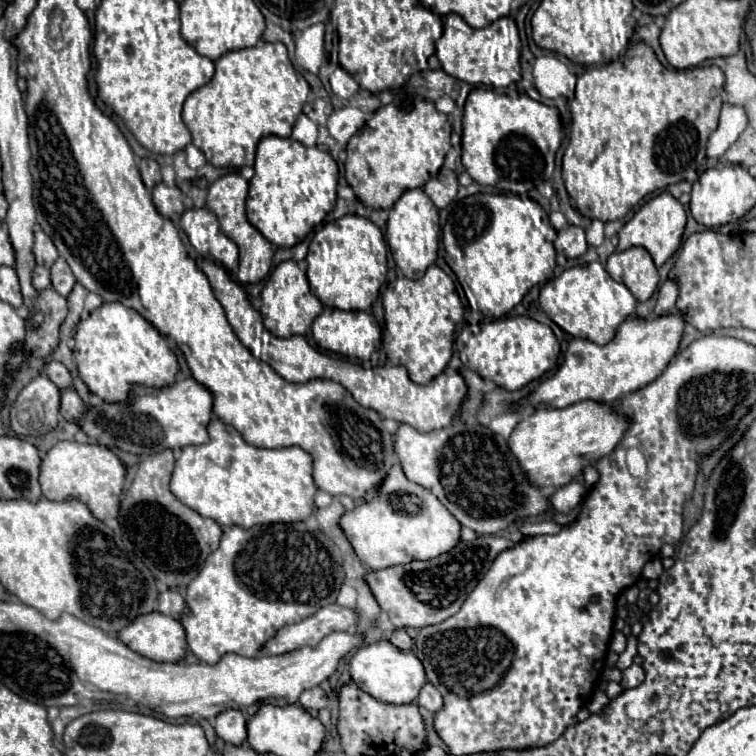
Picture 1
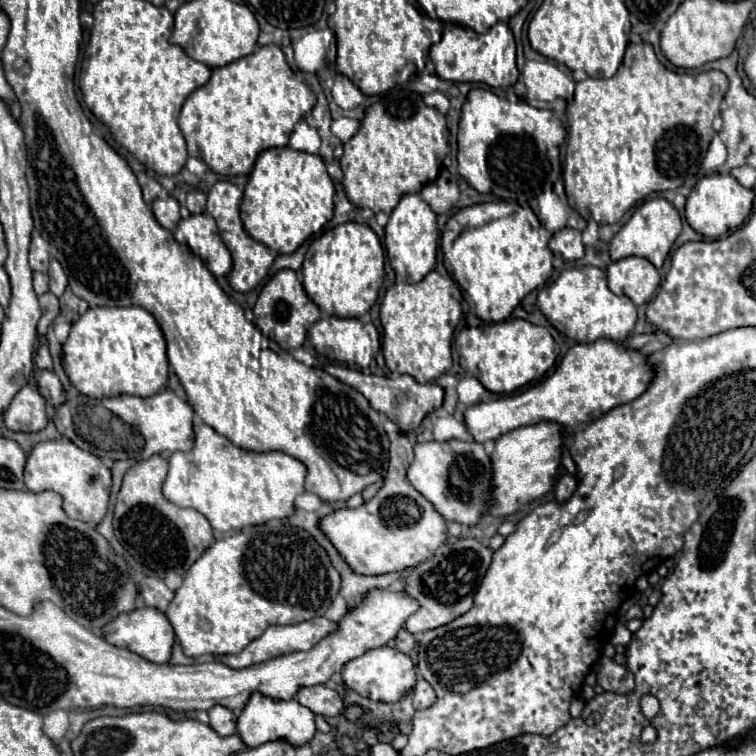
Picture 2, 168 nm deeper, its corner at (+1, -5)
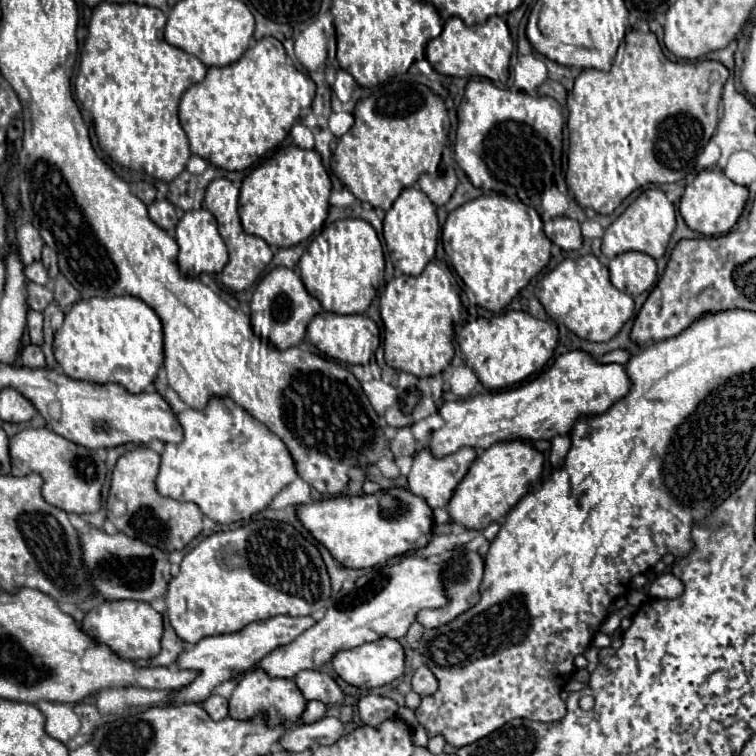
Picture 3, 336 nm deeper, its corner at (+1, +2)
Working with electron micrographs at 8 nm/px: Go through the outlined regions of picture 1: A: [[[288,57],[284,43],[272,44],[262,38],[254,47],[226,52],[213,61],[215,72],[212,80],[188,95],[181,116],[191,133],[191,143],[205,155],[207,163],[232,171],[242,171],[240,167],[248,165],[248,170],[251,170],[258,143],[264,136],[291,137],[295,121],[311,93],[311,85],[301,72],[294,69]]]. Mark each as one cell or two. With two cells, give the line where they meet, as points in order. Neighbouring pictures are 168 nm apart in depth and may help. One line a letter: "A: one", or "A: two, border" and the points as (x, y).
A: one

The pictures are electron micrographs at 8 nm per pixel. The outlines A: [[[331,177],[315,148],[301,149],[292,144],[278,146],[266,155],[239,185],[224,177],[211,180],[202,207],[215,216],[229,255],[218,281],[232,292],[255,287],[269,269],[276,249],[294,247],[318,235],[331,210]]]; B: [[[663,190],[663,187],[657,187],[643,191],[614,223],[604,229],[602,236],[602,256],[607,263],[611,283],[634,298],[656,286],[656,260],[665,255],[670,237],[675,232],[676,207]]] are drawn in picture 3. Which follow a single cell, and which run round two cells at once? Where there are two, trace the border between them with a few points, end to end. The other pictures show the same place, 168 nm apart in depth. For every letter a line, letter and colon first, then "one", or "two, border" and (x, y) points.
A: two, border (239, 185), (237, 212), (242, 228), (249, 234), (260, 236), (275, 249)
B: two, border (656, 259), (646, 252), (627, 250), (606, 261)

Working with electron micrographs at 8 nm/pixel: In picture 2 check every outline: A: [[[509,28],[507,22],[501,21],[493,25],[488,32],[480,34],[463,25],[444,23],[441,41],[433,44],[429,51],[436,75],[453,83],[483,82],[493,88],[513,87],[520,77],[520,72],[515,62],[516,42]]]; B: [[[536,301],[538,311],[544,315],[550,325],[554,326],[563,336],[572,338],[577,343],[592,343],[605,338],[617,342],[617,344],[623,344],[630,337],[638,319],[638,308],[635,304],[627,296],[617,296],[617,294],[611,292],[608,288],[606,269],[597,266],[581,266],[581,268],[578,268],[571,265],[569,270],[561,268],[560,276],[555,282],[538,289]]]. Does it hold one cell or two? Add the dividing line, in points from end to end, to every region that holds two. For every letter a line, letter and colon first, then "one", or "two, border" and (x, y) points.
A: one
B: one

